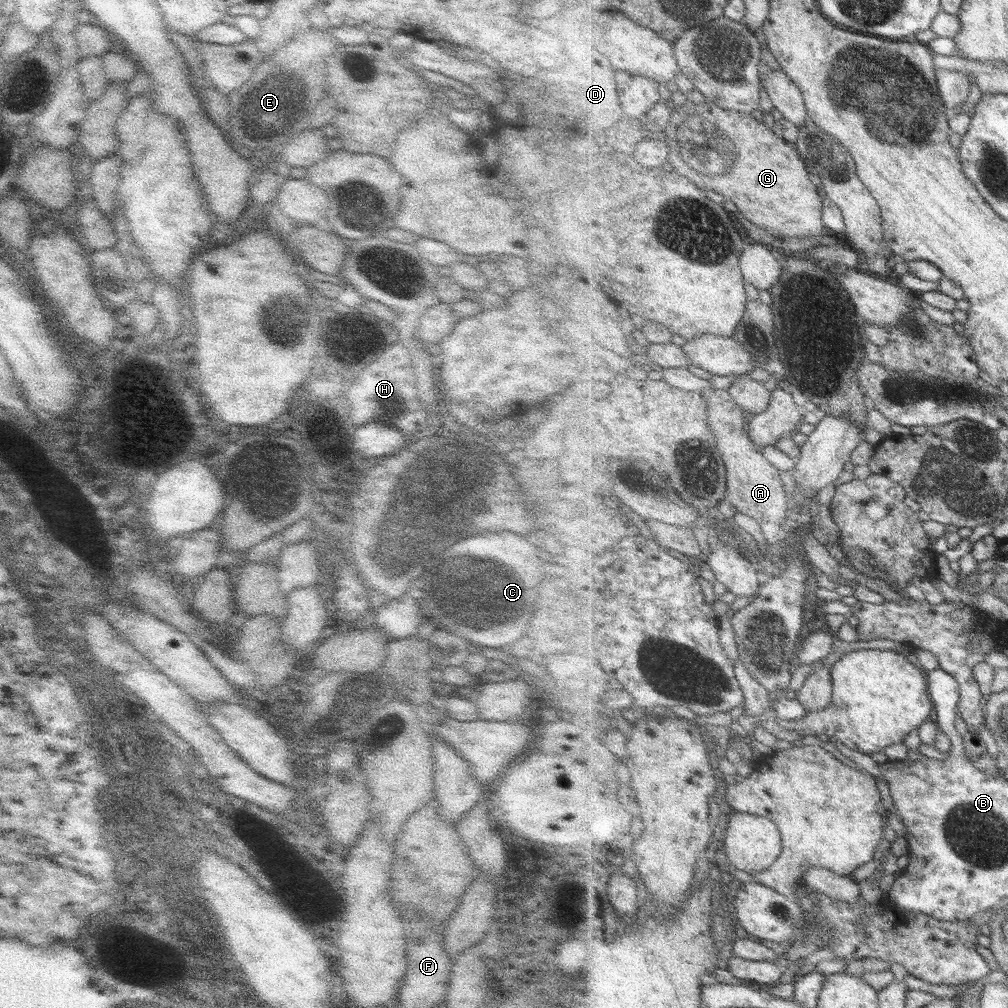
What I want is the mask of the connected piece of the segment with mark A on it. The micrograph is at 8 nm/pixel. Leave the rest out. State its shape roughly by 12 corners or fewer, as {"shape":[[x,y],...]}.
{"shape":[[729,389],[702,394],[727,462],[727,500],[777,548],[791,491]]}

